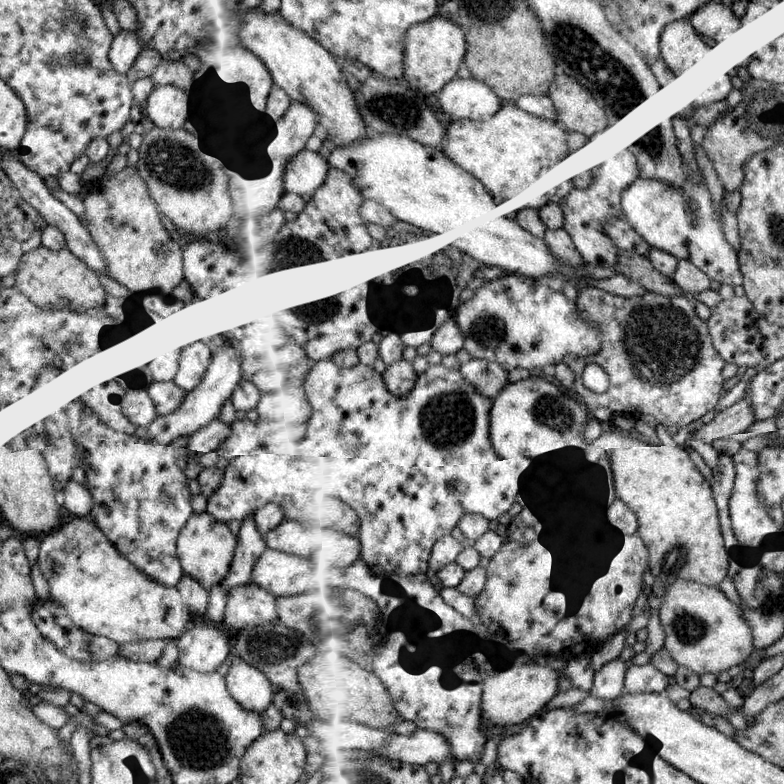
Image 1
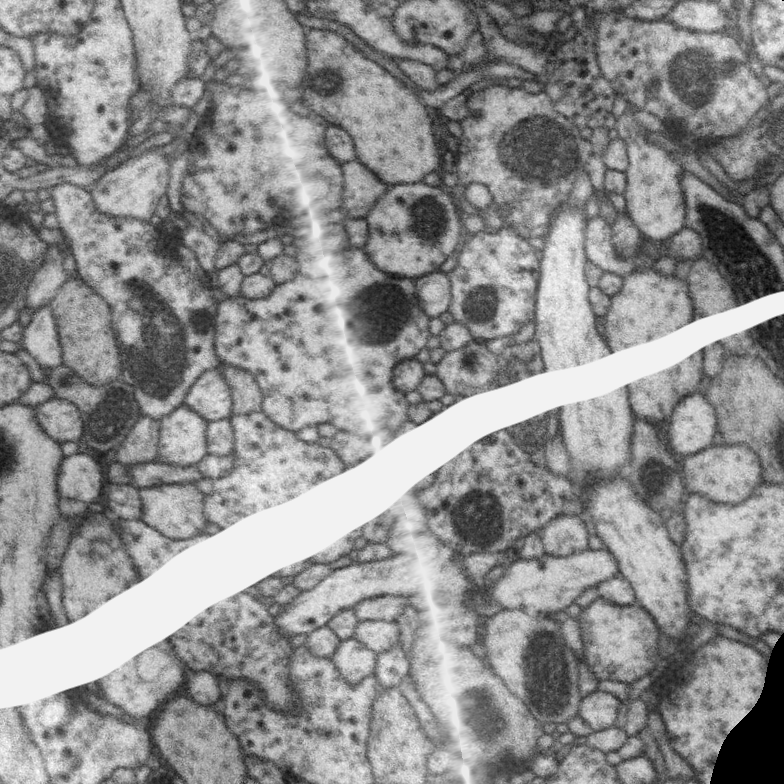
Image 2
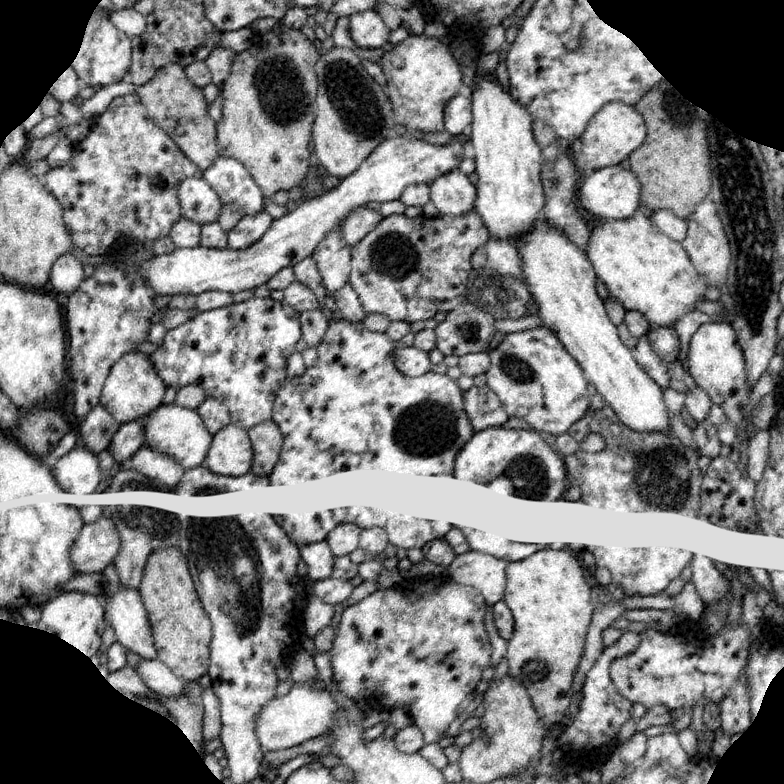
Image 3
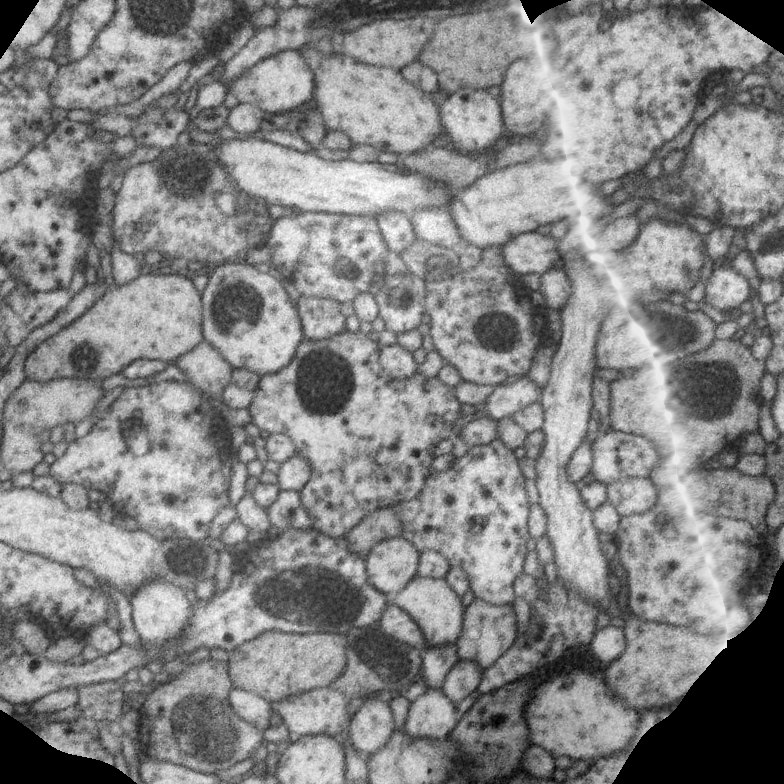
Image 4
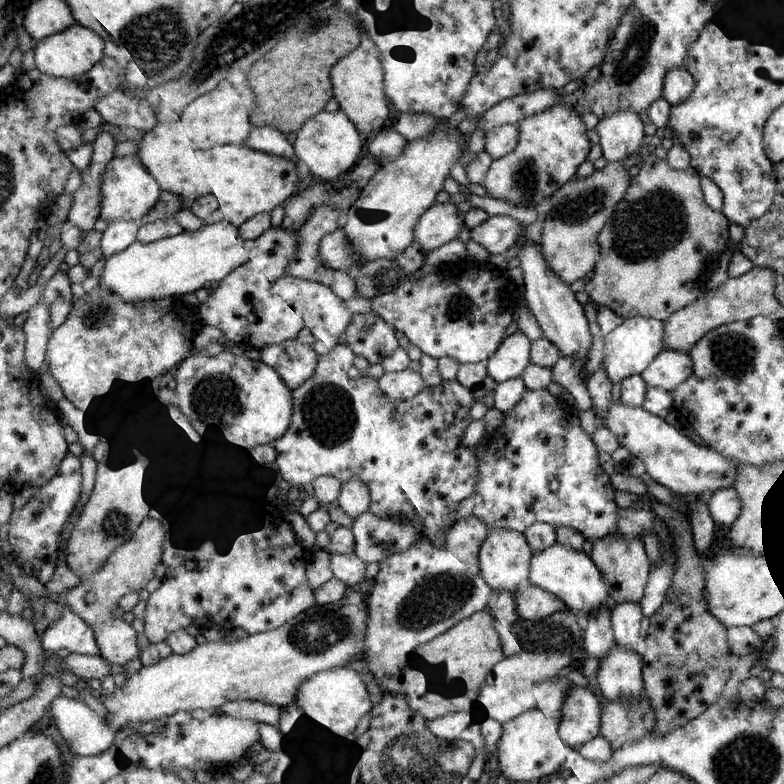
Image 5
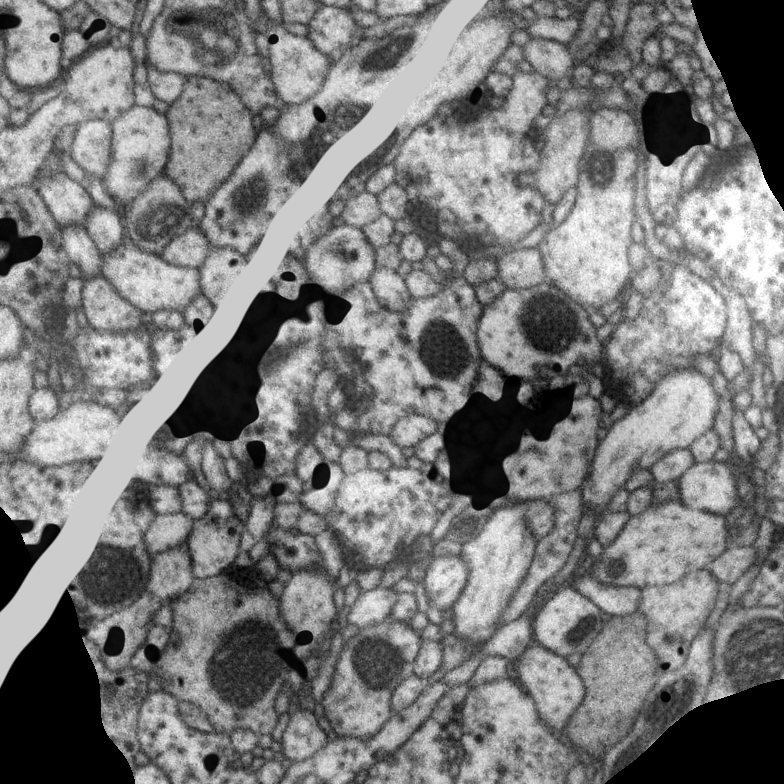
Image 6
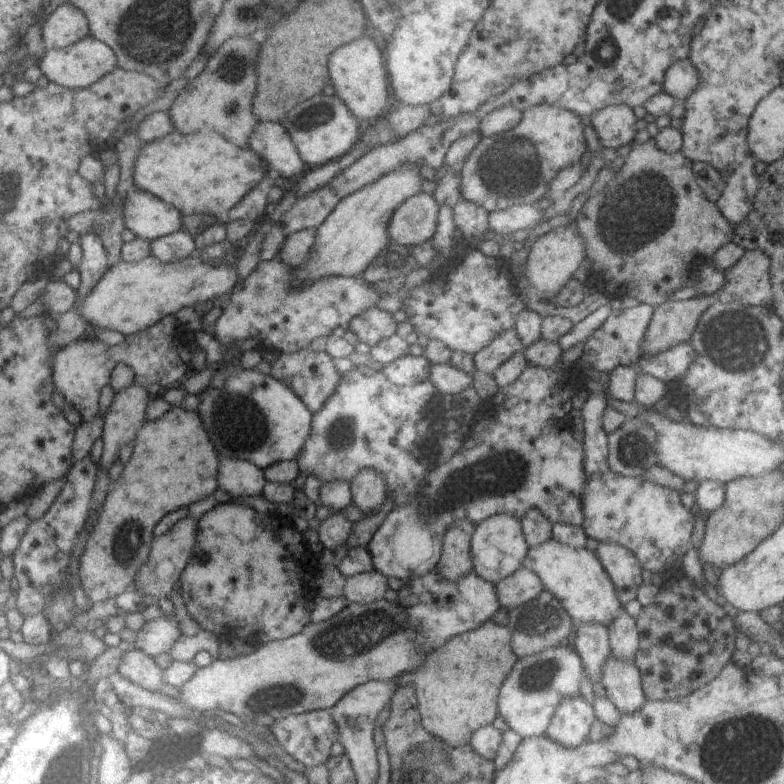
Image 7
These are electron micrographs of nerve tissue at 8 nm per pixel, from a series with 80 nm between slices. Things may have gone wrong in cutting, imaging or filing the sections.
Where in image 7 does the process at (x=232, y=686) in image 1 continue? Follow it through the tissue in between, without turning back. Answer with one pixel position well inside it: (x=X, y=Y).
(x=569, y=726)

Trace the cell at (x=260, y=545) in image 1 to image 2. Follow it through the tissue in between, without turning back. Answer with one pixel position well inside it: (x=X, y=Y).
(x=152, y=473)

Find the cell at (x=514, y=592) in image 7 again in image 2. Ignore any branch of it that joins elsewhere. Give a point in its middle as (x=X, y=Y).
(x=139, y=445)

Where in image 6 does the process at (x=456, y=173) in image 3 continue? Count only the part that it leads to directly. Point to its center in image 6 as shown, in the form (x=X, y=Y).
(x=446, y=579)

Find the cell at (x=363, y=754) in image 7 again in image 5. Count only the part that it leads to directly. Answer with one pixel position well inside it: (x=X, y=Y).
(x=334, y=700)

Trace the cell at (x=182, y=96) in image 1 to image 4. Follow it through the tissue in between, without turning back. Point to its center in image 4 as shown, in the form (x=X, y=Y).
(x=725, y=289)

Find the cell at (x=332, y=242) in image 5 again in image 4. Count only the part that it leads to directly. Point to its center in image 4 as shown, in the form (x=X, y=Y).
(x=436, y=226)

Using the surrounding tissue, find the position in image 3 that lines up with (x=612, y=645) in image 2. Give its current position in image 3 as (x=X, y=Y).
(x=421, y=76)

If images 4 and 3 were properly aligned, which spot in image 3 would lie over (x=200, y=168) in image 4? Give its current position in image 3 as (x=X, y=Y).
(x=666, y=462)

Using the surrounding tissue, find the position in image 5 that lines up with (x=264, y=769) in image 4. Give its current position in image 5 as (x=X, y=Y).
(x=490, y=768)

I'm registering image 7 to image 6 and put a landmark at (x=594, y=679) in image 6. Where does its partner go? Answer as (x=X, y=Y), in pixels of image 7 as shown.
(x=313, y=64)

